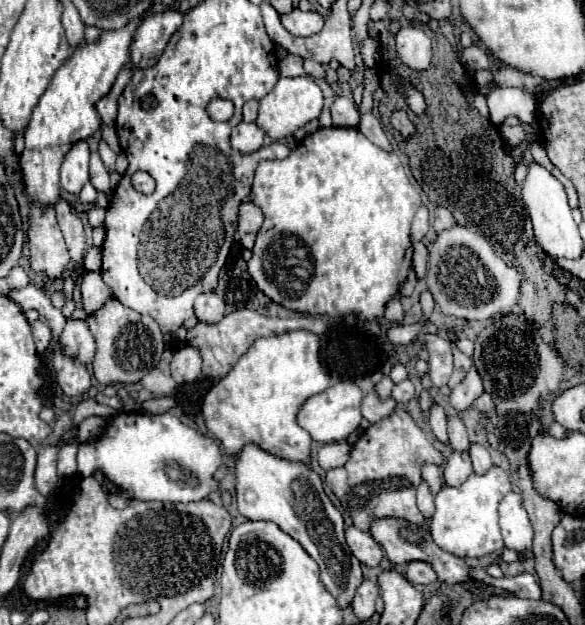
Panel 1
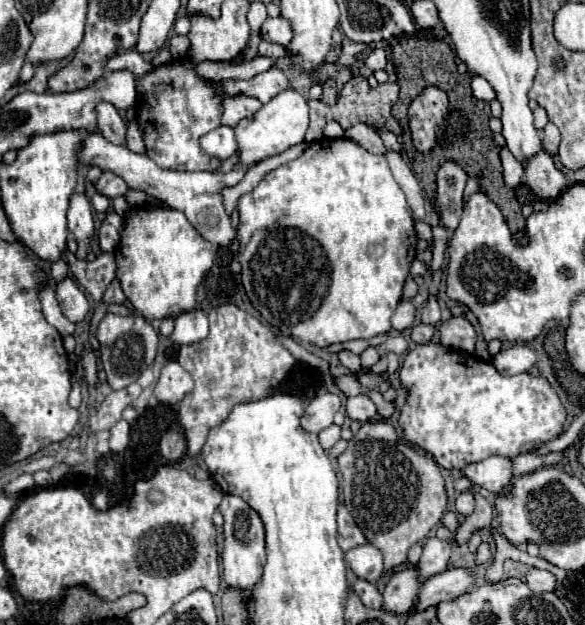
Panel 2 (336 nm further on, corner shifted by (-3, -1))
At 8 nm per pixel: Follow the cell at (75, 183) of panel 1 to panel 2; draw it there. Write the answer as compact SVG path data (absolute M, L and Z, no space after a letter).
M74 193L70 197L70 207L68 207L68 229L74 233L78 241L78 259L86 259L86 251L94 233L94 221L90 213L90 201L86 199L84 193Z

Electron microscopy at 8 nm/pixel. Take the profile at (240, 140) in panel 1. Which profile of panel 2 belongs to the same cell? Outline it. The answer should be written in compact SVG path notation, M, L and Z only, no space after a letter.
M222 125L222 127L218 127L218 129L210 131L210 133L206 133L200 139L200 145L202 145L202 149L208 155L218 157L218 159L228 159L228 157L232 157L238 151L234 129L226 127L226 125Z

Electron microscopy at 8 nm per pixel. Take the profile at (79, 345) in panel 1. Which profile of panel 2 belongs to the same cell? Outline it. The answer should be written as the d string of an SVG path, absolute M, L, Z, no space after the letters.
M66 277L64 281L60 281L56 285L56 297L58 297L58 303L60 303L66 319L70 319L72 323L84 321L90 305L88 305L84 291L78 287L78 283L74 279Z

